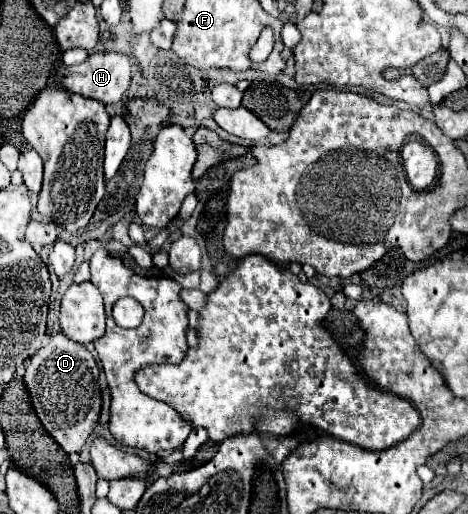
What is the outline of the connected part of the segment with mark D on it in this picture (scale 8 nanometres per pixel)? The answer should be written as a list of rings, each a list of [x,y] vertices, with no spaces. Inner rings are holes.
[[[63,333],[51,335],[47,343],[31,357],[23,383],[45,431],[63,447],[65,453],[79,453],[101,417],[99,369],[87,347],[73,343]]]

